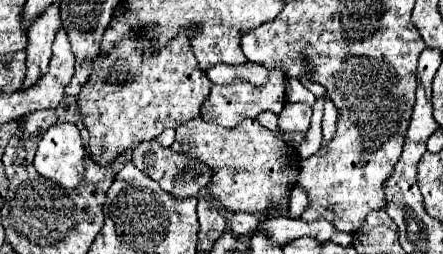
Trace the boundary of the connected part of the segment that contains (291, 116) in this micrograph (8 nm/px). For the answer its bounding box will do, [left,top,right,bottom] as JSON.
[278,103,312,131]

